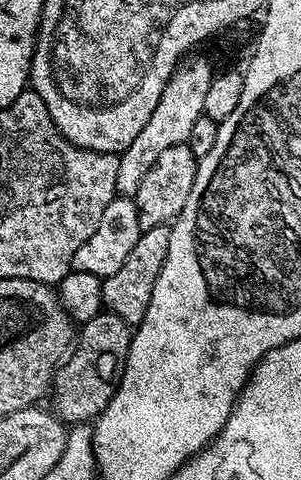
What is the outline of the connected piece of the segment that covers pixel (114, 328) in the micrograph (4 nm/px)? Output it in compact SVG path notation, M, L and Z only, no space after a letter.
M103 311L95 315L95 319L84 322L80 326L75 348L66 360L58 364L53 374L52 412L66 423L89 423L96 419L115 395L127 363L129 344L132 342L131 327L119 319L119 315Z

